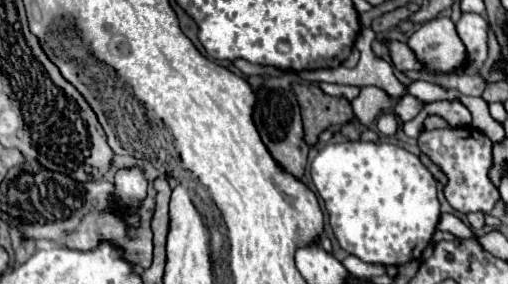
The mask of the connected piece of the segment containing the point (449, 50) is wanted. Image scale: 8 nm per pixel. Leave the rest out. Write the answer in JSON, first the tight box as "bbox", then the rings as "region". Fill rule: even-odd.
{"bbox":[407,17,467,73],"region":[[[435,17],[423,23],[407,41],[413,53],[427,63],[429,73],[461,73],[467,61],[465,47],[449,17]]]}

